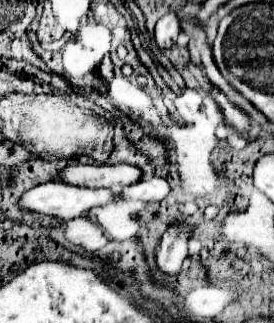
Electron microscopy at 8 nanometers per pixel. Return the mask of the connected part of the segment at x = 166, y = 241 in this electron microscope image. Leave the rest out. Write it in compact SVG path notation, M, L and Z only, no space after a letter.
M178 226L170 228L158 246L156 252L156 264L158 270L164 274L178 274L182 262L188 258L188 238L190 238L190 228L188 226Z

